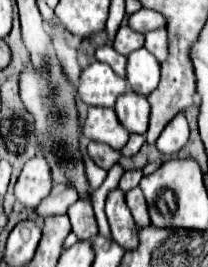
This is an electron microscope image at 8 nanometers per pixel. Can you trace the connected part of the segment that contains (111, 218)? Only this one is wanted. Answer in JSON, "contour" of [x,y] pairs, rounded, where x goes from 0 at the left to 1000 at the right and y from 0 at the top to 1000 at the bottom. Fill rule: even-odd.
{"contour":[[[572,704],[524,719],[505,757],[505,801],[514,801],[543,906],[563,906],[591,936],[649,936],[649,921],[668,914],[659,846],[601,764],[601,727]]]}

